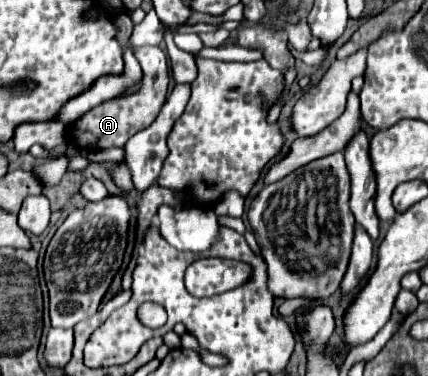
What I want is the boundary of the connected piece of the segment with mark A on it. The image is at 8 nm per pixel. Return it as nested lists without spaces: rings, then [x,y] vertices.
[[[138,46],[132,50],[136,60],[142,66],[144,78],[142,78],[142,86],[140,90],[136,90],[130,96],[122,96],[122,98],[112,98],[106,100],[98,106],[94,106],[92,110],[88,110],[86,114],[82,114],[70,128],[68,132],[68,144],[76,146],[78,150],[106,150],[106,148],[120,148],[126,144],[126,140],[130,136],[134,136],[136,132],[144,130],[146,126],[152,124],[152,120],[156,118],[156,114],[160,112],[164,100],[166,100],[166,90],[168,90],[168,64],[166,64],[166,54],[156,46]]]

